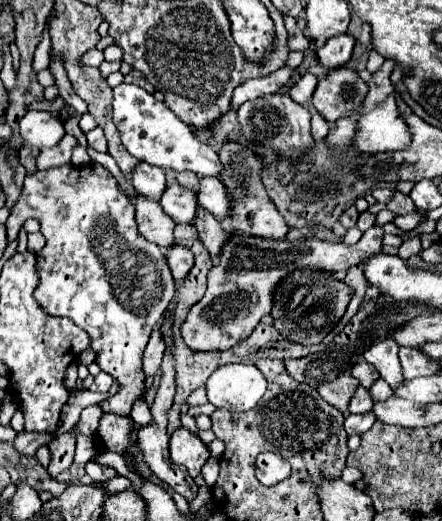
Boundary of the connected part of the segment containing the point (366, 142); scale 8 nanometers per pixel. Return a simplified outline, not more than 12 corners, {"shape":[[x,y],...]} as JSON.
{"shape":[[389,96],[357,124],[359,152],[403,150],[409,130]]}

